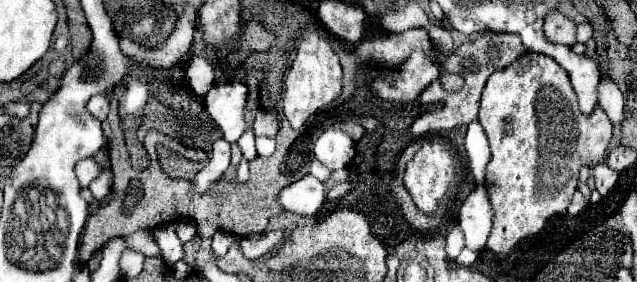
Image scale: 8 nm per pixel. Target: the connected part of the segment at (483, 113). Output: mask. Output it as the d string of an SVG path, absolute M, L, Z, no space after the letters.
M526 52L506 70L498 70L488 78L480 98L480 124L492 150L492 160L486 172L486 188L494 206L494 226L488 238L488 248L496 254L508 254L524 238L542 232L550 216L566 212L578 186L580 168L590 168L606 160L608 144L612 140L612 124L598 104L590 116L582 114L566 70L562 70L550 56L536 52Z

